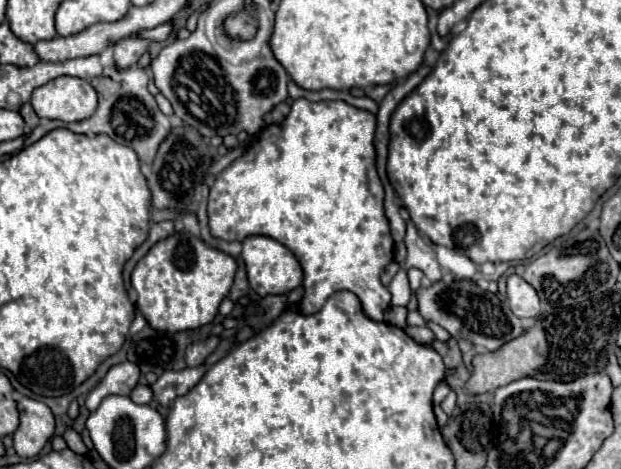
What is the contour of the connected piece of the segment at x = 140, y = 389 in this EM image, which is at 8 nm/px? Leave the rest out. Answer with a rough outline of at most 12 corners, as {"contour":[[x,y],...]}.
{"contour":[[137,384],[131,392],[135,404],[149,404],[153,392],[149,384]]}

